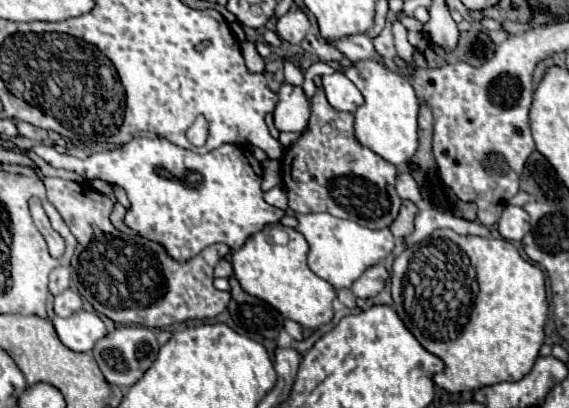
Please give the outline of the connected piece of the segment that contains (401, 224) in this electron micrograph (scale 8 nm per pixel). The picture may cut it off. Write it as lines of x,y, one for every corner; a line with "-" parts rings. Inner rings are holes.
403,200
403,206
401,206
401,210
399,210
399,216
393,220
393,226
389,226
389,230
391,230
391,234
395,236
395,238
405,238
405,236
409,236
411,232
413,232
413,218
415,218
415,214
417,214
417,206
413,204
413,202
409,202
409,200

